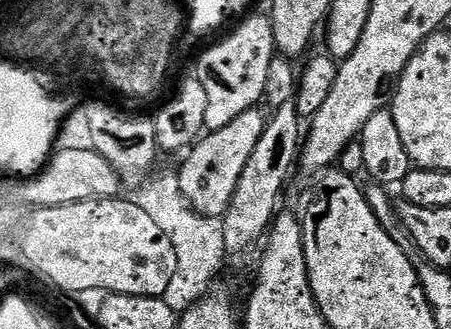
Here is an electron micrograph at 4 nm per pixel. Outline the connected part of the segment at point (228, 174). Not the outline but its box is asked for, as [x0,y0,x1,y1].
[179,107,267,217]

